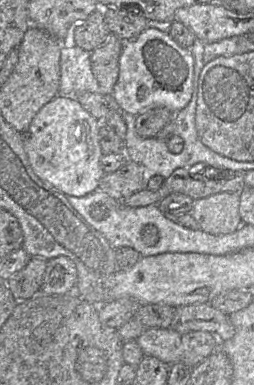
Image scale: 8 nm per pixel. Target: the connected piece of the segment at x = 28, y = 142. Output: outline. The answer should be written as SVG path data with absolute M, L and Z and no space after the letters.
M57 95L37 112L28 129L22 133L24 149L34 173L66 196L83 197L98 190L105 175L100 163L103 153L99 127L100 121L84 109L75 96Z

